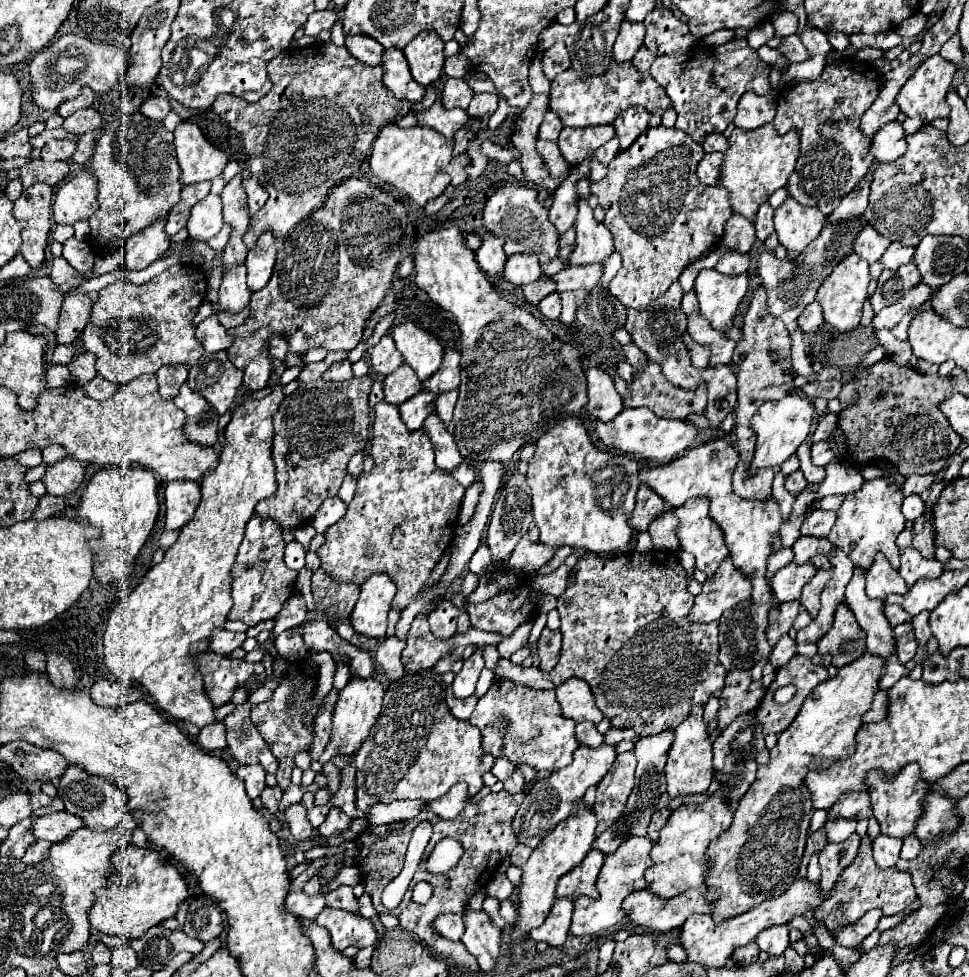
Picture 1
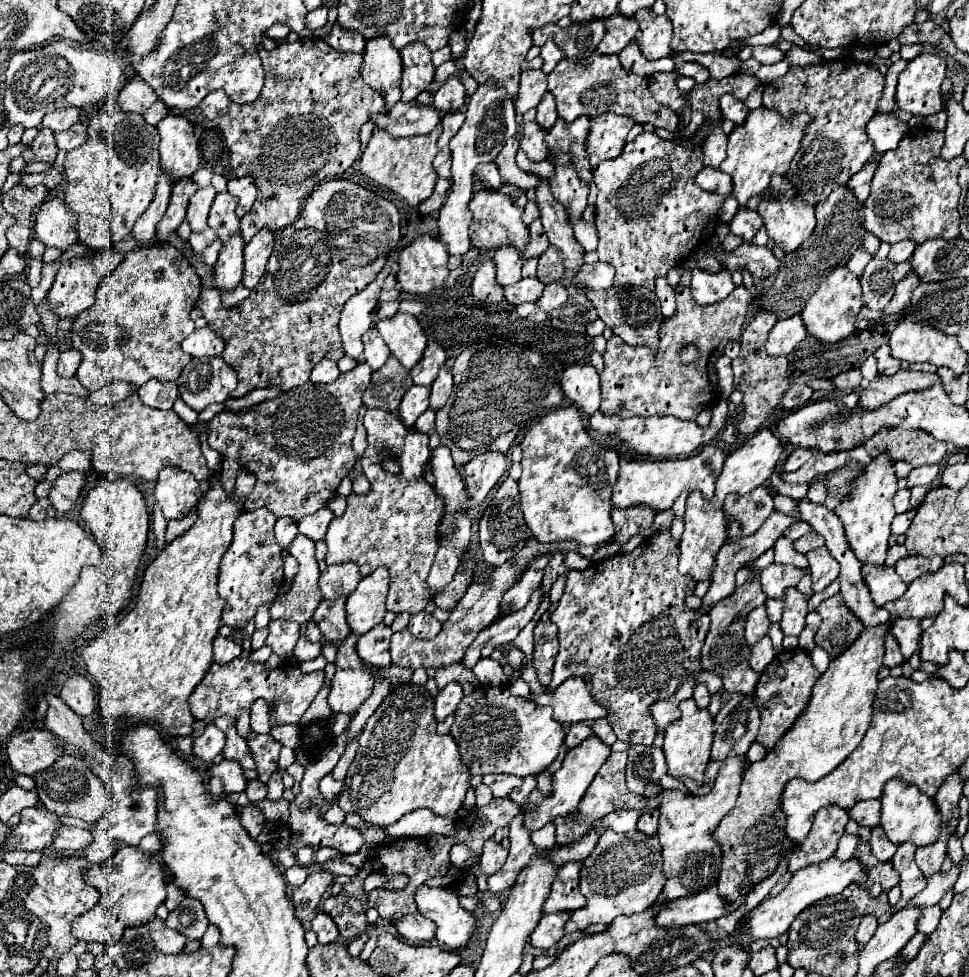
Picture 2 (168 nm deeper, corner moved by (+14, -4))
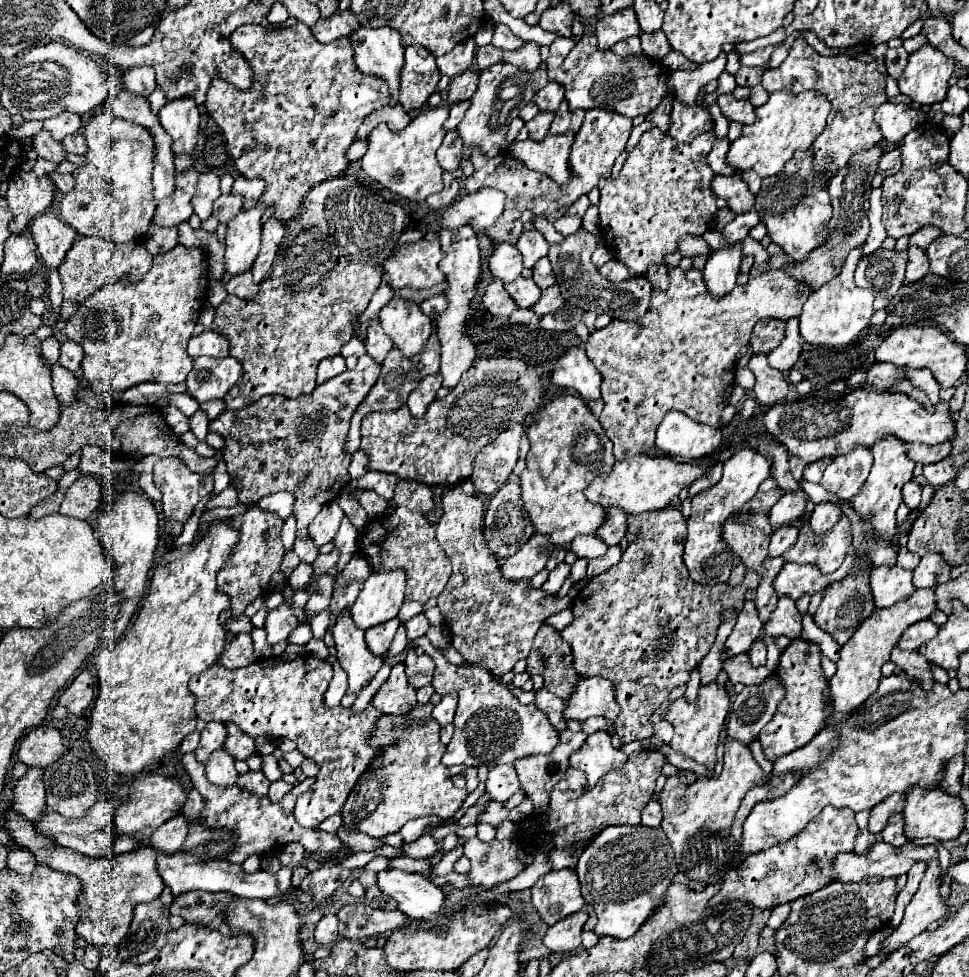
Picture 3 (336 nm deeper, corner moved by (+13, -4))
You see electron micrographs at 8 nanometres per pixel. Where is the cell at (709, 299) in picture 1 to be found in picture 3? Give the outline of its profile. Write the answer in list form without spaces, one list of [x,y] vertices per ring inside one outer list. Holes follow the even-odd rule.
[[[741,247],[713,251],[703,269],[703,281],[711,297],[727,295],[737,281],[741,265]]]

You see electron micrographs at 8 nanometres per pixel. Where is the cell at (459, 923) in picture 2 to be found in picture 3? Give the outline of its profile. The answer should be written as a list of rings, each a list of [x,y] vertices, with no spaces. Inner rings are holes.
[[[385,869],[377,873],[377,887],[391,895],[411,919],[429,923],[431,927],[439,925],[445,909],[445,893],[423,875]]]

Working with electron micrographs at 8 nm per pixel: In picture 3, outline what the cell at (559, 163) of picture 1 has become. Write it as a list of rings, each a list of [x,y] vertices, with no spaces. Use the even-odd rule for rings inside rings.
[[[537,113],[529,123],[525,123],[525,127],[529,129],[529,137],[533,141],[543,141],[543,137],[547,137],[549,133],[551,121],[553,121],[553,113]]]

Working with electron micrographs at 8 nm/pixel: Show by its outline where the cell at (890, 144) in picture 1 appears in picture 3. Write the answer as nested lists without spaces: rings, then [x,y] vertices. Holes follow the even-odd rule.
[[[887,101],[875,111],[875,123],[879,125],[883,133],[883,141],[889,147],[897,145],[903,139],[903,135],[907,135],[919,125],[919,121],[921,121],[921,113],[905,103]]]

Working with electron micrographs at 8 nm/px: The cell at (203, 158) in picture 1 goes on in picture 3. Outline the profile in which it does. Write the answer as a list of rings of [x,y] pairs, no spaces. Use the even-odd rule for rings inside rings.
[[[175,99],[161,107],[159,121],[167,135],[173,139],[175,155],[191,155],[197,145],[199,111],[193,99]]]

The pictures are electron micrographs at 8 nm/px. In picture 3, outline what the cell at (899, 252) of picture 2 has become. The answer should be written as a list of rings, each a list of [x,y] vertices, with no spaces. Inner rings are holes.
[[[923,227],[921,231],[917,231],[915,235],[909,237],[909,247],[919,247],[919,249],[927,249],[929,243],[939,237],[941,231],[937,227]]]

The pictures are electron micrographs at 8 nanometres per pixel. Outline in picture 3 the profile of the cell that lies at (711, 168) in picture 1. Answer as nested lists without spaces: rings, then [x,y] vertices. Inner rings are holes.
[[[739,173],[729,175],[729,177],[717,175],[711,181],[711,189],[715,191],[717,197],[723,197],[727,201],[727,205],[733,213],[745,213],[745,211],[753,209],[755,197],[751,195],[747,183],[741,179]]]

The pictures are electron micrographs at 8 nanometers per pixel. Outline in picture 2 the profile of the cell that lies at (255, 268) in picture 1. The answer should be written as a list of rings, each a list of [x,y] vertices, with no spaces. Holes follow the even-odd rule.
[[[260,229],[244,249],[244,277],[242,285],[254,289],[264,275],[264,267],[274,247],[274,233],[270,229]]]

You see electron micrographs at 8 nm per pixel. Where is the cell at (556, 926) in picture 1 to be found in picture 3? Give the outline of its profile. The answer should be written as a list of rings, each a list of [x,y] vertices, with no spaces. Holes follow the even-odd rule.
[[[577,911],[555,925],[547,927],[543,945],[555,953],[569,953],[581,945],[581,929],[587,921],[587,911]]]

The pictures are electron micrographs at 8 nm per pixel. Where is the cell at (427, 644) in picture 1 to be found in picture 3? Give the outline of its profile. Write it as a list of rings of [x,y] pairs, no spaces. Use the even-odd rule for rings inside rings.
[[[535,533],[511,559],[507,559],[501,565],[503,579],[511,579],[511,581],[531,579],[545,567],[553,549],[555,545],[547,535]]]

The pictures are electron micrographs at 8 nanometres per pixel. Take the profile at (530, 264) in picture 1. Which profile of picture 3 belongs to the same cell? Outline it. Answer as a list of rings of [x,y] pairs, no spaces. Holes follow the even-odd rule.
[[[501,243],[489,257],[489,269],[493,277],[499,277],[501,281],[515,281],[521,277],[521,255],[515,245]]]

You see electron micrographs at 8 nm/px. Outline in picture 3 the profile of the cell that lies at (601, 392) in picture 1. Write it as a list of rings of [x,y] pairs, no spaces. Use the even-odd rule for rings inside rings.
[[[571,347],[555,365],[551,381],[559,387],[571,389],[581,395],[585,401],[597,401],[601,397],[601,375],[587,359],[585,349]]]

